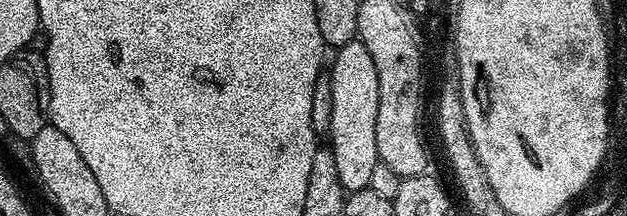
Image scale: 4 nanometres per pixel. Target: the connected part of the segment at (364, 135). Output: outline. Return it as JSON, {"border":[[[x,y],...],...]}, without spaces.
{"border":[[[354,39],[333,53],[334,68],[329,69],[332,88],[332,120],[328,147],[335,154],[336,169],[347,193],[370,187],[372,170],[379,162],[376,150],[376,110],[378,109],[378,71],[368,54],[368,46]]]}

